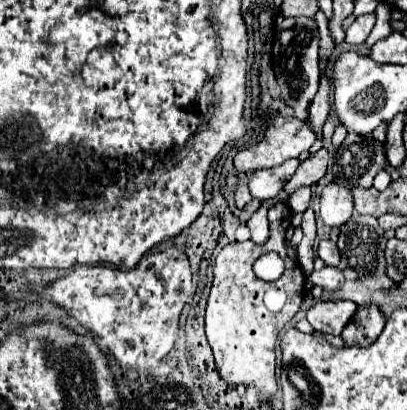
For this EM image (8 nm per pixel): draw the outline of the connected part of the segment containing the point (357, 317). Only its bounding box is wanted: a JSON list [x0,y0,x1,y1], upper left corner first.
[341,302,385,346]

